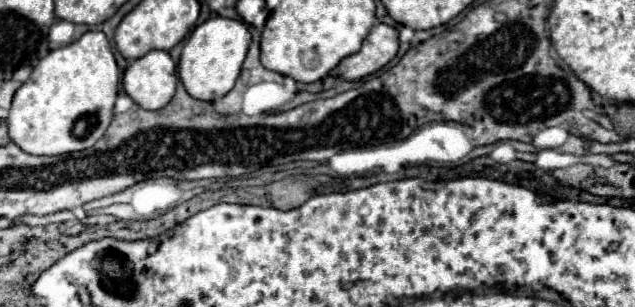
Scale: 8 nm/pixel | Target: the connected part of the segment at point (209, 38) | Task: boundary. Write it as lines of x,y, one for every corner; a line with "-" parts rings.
213,16
203,24
199,24
191,32
187,44
183,46
181,60
179,60
179,78
185,90
193,98
209,100
209,102
231,92
239,78
249,44
251,44
251,34
247,30
247,24
241,20

